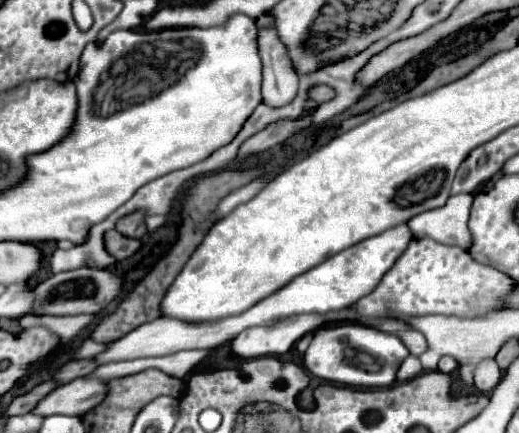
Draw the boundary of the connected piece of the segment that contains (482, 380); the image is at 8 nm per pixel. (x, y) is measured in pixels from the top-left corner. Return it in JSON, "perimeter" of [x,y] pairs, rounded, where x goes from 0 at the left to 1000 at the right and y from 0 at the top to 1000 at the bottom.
{"perimeter":[[[950,829],[927,834],[927,843],[913,857],[913,894],[923,908],[946,908],[950,894],[965,880],[965,852]]]}

